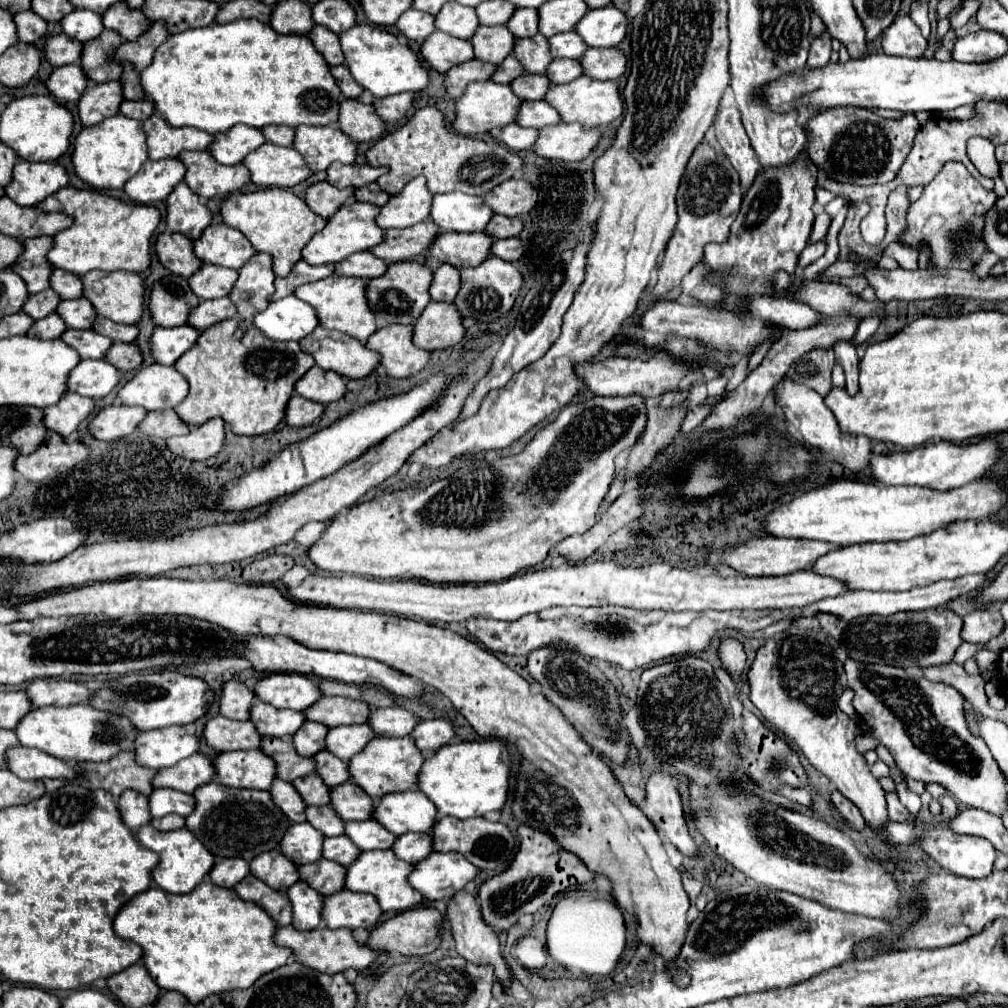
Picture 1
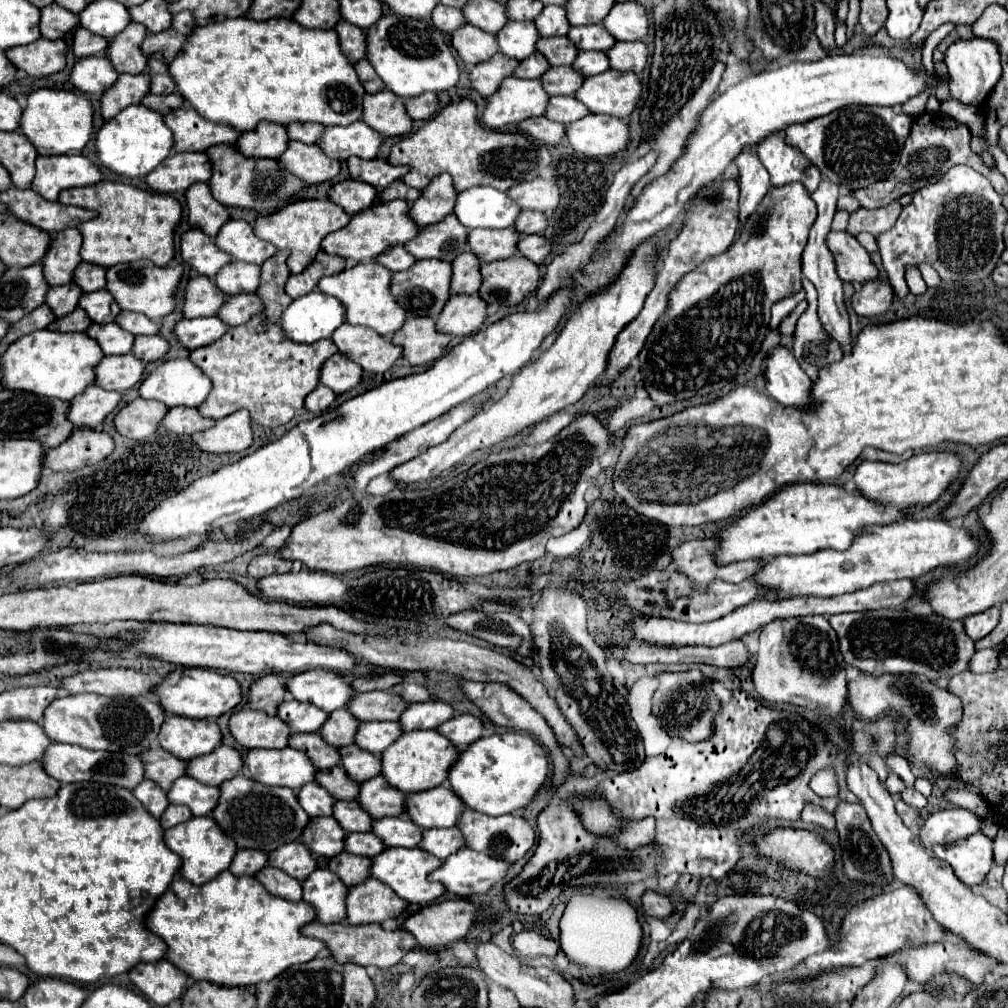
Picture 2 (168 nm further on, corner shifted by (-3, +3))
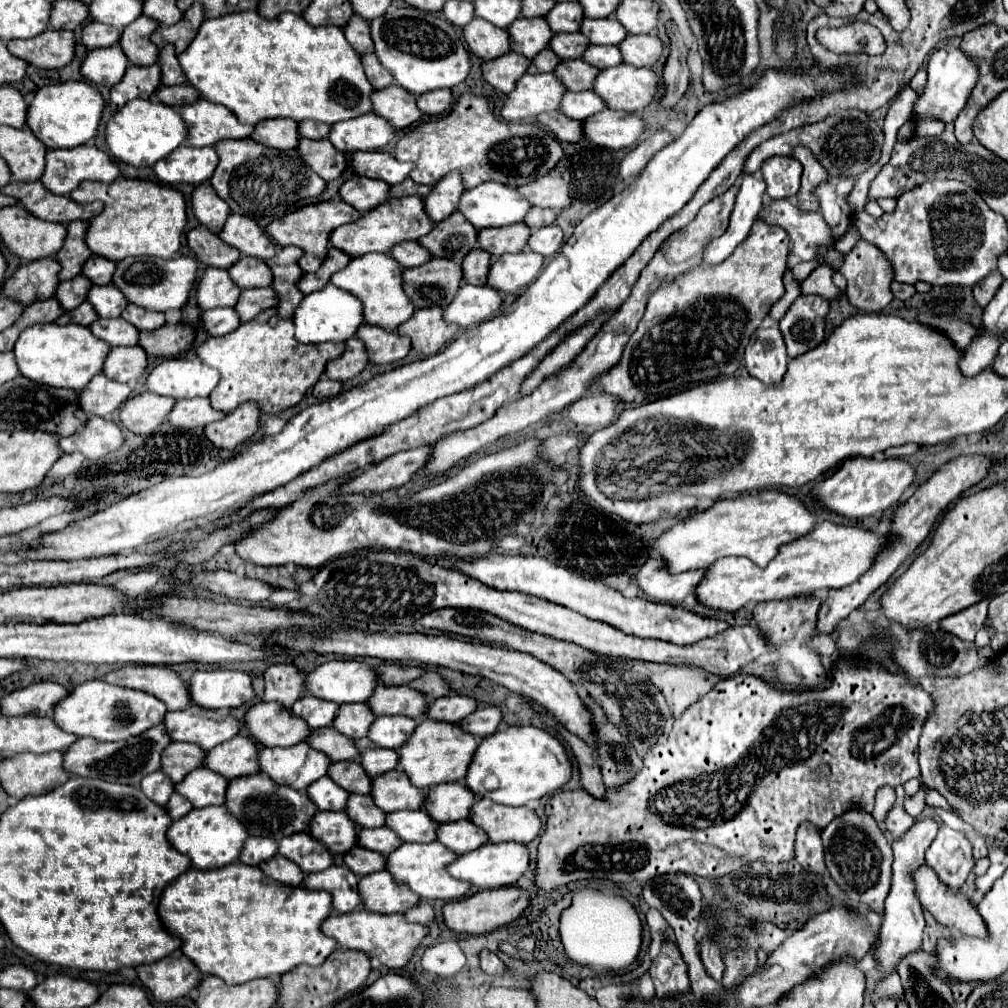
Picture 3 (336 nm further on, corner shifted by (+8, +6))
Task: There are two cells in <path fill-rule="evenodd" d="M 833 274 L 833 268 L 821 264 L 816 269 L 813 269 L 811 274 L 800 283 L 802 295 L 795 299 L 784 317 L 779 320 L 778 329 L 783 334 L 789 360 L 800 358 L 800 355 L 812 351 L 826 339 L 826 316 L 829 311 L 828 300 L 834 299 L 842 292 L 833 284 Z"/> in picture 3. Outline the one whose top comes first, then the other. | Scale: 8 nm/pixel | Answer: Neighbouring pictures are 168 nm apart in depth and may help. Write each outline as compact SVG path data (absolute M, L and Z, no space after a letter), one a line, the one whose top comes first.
M819 265L800 283L802 295L821 295L824 299L834 299L841 294L841 290L833 284L833 268Z
M800 295L778 322L790 359L800 358L826 339L828 299L821 295Z

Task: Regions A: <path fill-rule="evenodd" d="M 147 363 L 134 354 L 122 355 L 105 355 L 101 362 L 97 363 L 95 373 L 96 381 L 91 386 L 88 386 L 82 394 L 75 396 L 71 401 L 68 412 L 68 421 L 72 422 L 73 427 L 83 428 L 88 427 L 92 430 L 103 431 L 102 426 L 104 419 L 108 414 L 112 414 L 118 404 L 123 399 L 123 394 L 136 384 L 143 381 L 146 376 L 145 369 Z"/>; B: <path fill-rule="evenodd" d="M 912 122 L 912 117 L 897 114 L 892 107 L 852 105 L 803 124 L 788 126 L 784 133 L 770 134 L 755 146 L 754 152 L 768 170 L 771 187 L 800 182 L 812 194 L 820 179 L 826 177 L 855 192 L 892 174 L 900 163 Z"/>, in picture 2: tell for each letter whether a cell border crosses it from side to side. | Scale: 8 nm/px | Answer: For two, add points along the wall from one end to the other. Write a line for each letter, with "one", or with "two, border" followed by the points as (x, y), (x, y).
A: two, border (95, 383), (105, 389), (123, 393)
B: two, border (783, 133), (784, 140), (806, 157), (823, 176)

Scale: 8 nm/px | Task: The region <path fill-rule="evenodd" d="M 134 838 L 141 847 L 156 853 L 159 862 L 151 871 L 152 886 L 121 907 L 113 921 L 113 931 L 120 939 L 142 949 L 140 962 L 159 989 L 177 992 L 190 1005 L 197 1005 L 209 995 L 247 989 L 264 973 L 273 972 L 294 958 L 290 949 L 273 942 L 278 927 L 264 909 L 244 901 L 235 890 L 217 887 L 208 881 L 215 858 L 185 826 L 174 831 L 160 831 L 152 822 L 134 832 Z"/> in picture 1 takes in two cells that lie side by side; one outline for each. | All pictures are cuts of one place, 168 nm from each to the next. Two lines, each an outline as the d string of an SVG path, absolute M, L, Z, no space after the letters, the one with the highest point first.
M152 822L134 832L134 838L141 847L158 856L159 862L151 871L152 886L160 887L167 893L181 895L193 892L207 878L215 862L212 853L185 826L174 831L160 831Z
M208 878L197 885L193 892L181 895L149 886L121 907L113 924L113 931L120 939L135 943L142 949L140 962L154 984L164 992L179 993L190 1005L197 1005L209 995L247 989L264 973L273 972L294 958L290 949L273 942L278 927L264 909L255 903L244 901L237 896L235 890L217 887Z

